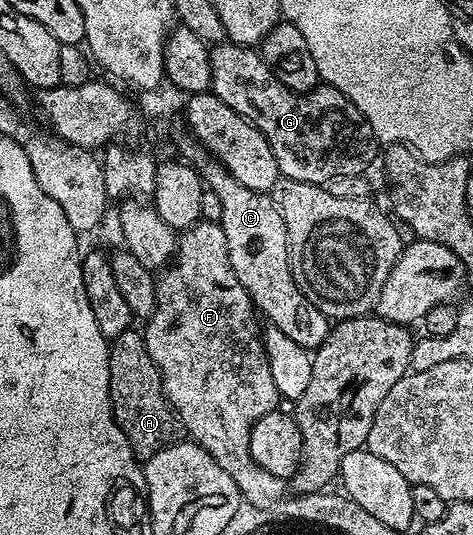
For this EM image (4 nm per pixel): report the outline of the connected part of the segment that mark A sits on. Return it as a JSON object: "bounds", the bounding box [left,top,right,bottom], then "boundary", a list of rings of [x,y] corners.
{"bounds":[108,328,187,460],"boundary":[[[137,328],[125,330],[112,339],[109,347],[108,380],[112,412],[134,455],[145,460],[156,456],[156,452],[164,452],[164,448],[183,441],[187,437],[186,429],[178,419],[178,413],[166,399],[162,373],[156,368],[152,356],[148,356],[145,333]]]}

